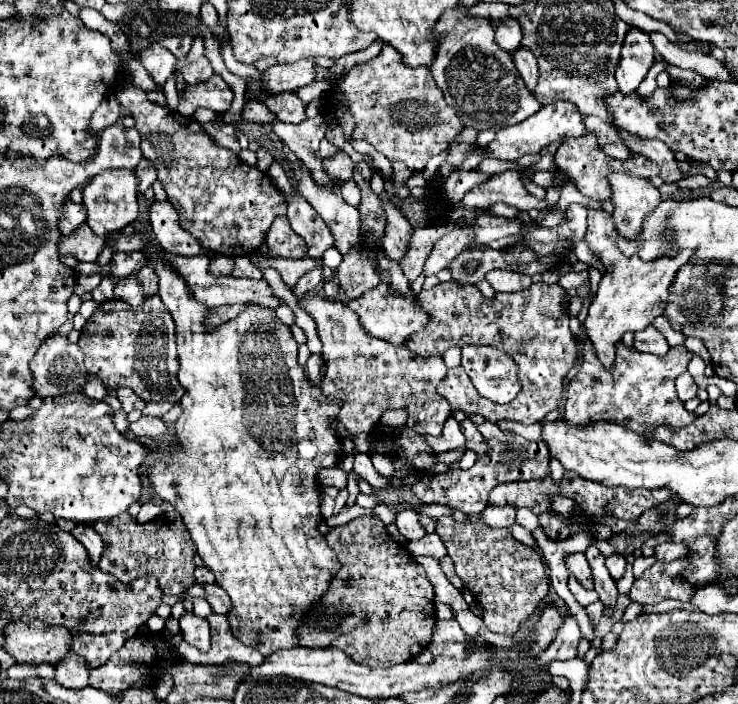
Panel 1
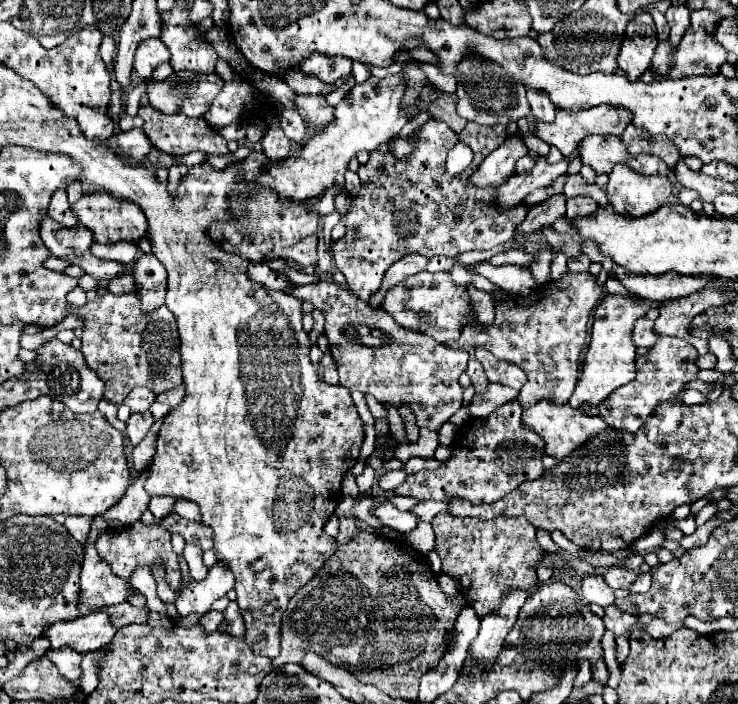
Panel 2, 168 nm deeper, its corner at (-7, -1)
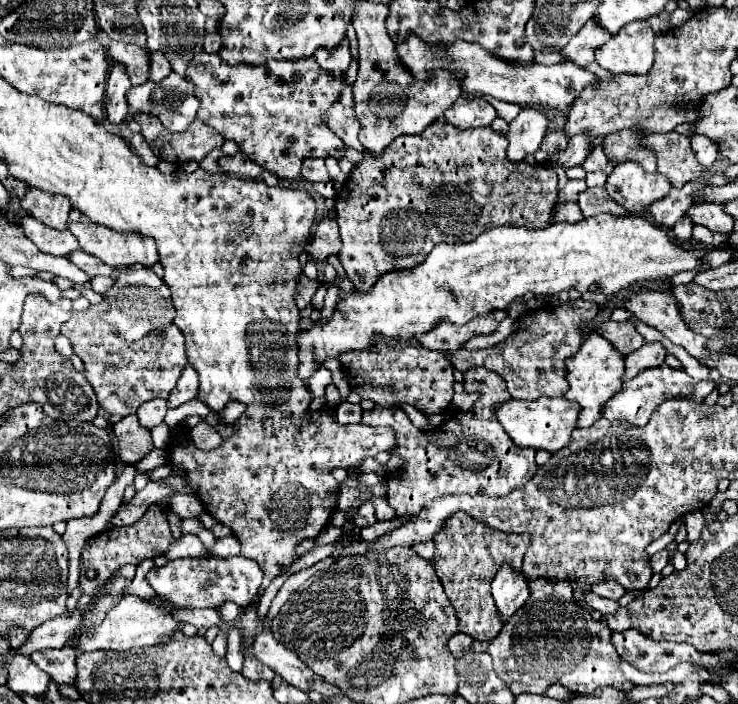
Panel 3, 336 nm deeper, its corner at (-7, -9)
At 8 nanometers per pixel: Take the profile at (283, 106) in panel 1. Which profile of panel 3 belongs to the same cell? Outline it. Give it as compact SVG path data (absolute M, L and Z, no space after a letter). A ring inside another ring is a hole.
M335 102L335 104L331 104L329 110L325 112L323 122L325 122L347 146L351 146L351 148L355 148L355 150L359 150L359 152L363 150L363 146L359 144L359 138L357 138L357 134L359 134L359 122L357 122L355 116L353 116L353 108L345 108L345 106L341 106L339 102Z

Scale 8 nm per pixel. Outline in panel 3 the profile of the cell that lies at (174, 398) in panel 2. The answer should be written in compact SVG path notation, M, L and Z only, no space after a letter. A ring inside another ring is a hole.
M187 366L183 372L185 374L179 378L179 384L171 390L171 394L167 398L169 408L177 408L177 406L181 406L181 404L185 404L197 396L197 390L199 390L197 372L193 370L193 366Z

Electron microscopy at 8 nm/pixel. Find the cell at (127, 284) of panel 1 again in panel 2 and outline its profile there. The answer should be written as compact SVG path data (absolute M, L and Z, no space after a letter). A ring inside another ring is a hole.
M125 272L125 274L109 280L105 288L107 288L111 294L127 294L127 292L135 292L135 282L133 282L131 274Z

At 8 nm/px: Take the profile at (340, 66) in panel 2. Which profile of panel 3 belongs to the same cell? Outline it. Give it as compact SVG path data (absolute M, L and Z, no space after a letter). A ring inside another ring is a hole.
M343 44L343 48L335 48L335 52L327 52L327 50L319 48L315 51L314 57L317 58L317 62L323 70L327 70L329 74L333 74L337 78L341 78L351 64L351 54L349 54L347 44Z

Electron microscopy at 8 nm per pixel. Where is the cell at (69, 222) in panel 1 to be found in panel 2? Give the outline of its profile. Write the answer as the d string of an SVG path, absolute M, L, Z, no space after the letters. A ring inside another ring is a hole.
M57 188L57 190L53 192L51 204L49 204L49 208L47 208L47 214L49 214L53 220L57 220L57 222L61 222L63 226L67 226L67 228L71 228L71 226L77 224L77 218L75 218L75 214L71 214L71 208L69 208L69 202L67 202L67 194L65 194L63 188Z

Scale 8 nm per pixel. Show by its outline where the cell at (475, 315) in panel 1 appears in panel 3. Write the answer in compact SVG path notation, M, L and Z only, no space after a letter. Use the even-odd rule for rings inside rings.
M567 300L561 306L543 306L537 310L529 310L525 316L519 318L517 330L503 342L495 344L493 348L477 350L477 352L467 352L459 350L451 356L451 362L457 370L467 370L469 366L483 364L489 370L495 370L505 376L509 394L517 400L535 400L541 396L549 398L559 398L569 392L567 386L567 368L563 362L579 350L583 338L585 338L585 328L589 322L599 312L599 304L591 300Z

